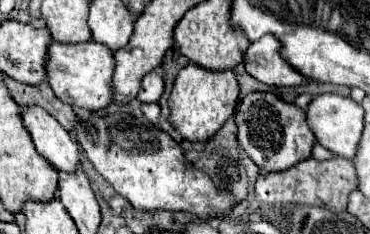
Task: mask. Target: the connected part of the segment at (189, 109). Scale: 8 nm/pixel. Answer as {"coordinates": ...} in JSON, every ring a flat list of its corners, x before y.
{"coordinates":[[187,63,175,83,169,97,171,103,171,123,189,141,207,141,219,131,219,127,233,115,239,97,239,83,231,69,207,71,195,63]]}

